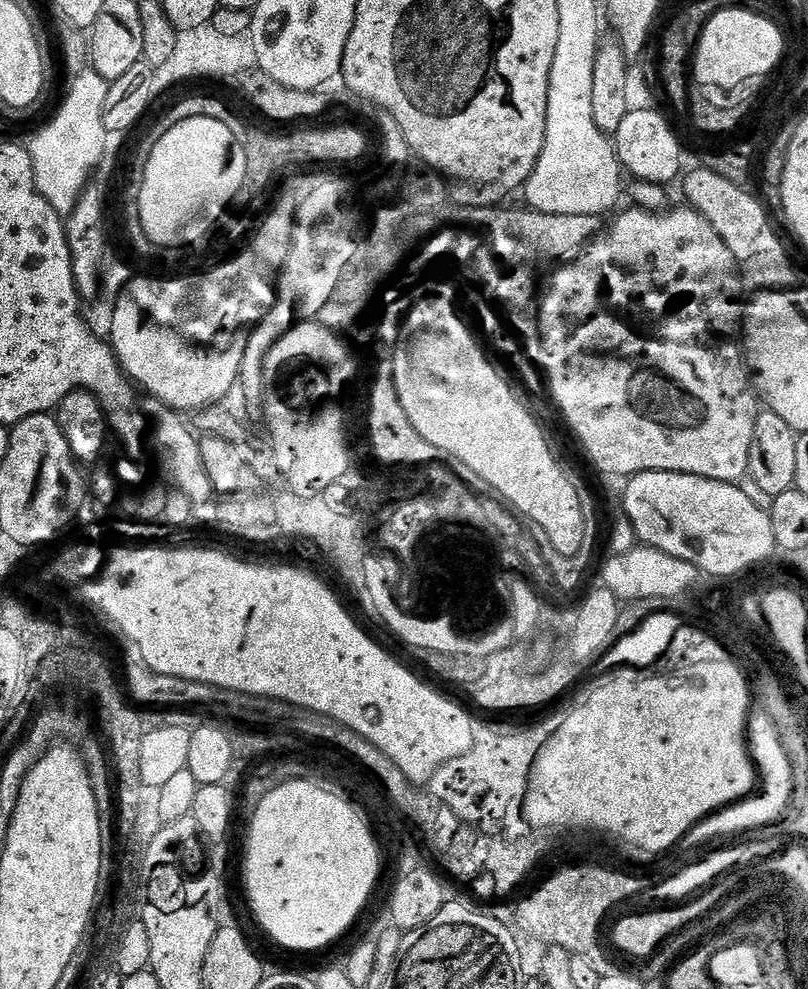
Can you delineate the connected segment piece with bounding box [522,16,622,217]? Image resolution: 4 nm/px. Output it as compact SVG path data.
M584 16L584 32L582 36L576 36L576 44L572 50L568 52L562 52L562 62L560 62L560 68L562 68L562 94L556 90L560 86L554 86L554 96L548 96L548 110L546 112L546 142L542 146L542 154L538 158L538 162L534 166L534 170L530 174L530 178L525 182L522 189L522 196L525 196L527 207L533 212L541 212L542 214L558 214L559 216L598 216L603 217L604 212L611 213L613 209L617 207L616 203L620 200L620 176L622 177L622 169L620 166L620 160L616 157L616 145L602 130L594 124L593 107L591 105L591 99L593 97L594 89L594 66L597 47L601 43L602 36L602 22L594 22L594 16Z

